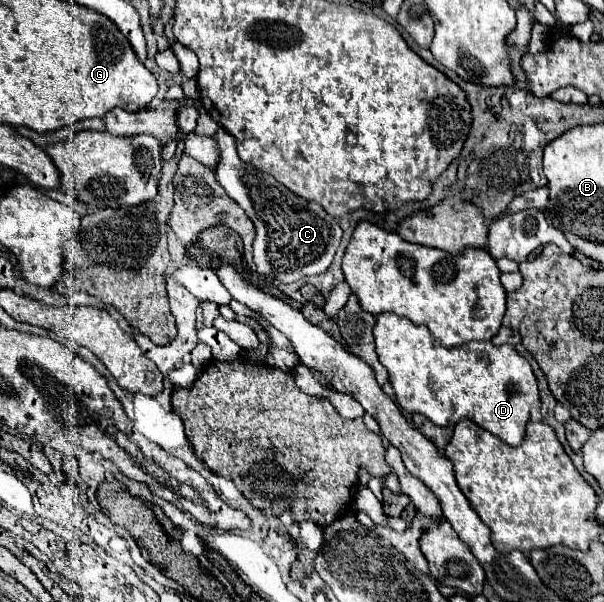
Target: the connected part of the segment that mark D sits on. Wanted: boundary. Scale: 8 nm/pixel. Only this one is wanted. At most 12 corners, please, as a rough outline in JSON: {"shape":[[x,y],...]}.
{"shape":[[378,315],[396,401],[440,427],[470,419],[512,447],[540,407],[510,345],[442,347]]}

